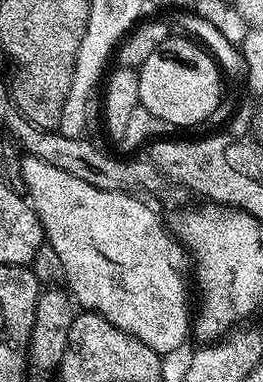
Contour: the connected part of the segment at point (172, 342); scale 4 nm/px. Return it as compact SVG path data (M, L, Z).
M25 154L23 158L19 160L20 177L24 181L27 198L30 200L33 209L35 209L38 221L42 225L47 246L52 247L54 249L54 253L58 253L59 259L62 260L62 269L64 270L63 282L66 284L67 290L70 292L73 300L75 300L75 302L79 304L79 306L81 303L81 308L83 308L84 311L95 311L97 315L106 317L106 321L110 321L110 325L114 325L118 329L122 329L126 333L130 333L134 337L138 337L138 341L142 341L142 345L150 345L150 349L154 349L162 357L168 357L168 354L170 354L171 351L178 350L179 347L187 341L188 335L190 339L190 332L193 330L194 327L194 315L192 311L188 312L188 283L186 280L184 280L184 259L186 263L186 251L185 248L182 246L180 240L177 239L175 234L173 234L173 232L170 230L169 224L167 227L167 225L164 224L162 220L160 220L159 213L156 212L154 208L147 207L147 205L144 204L147 202L145 202L143 198L137 197L135 195L128 195L127 193L125 193L125 191L107 191L106 189L98 189L94 185L90 185L86 181L80 180L79 177L73 177L71 173L65 173L64 170L57 169L55 165L46 165L46 161L42 161L41 159L39 159L38 157L34 157L33 155Z

